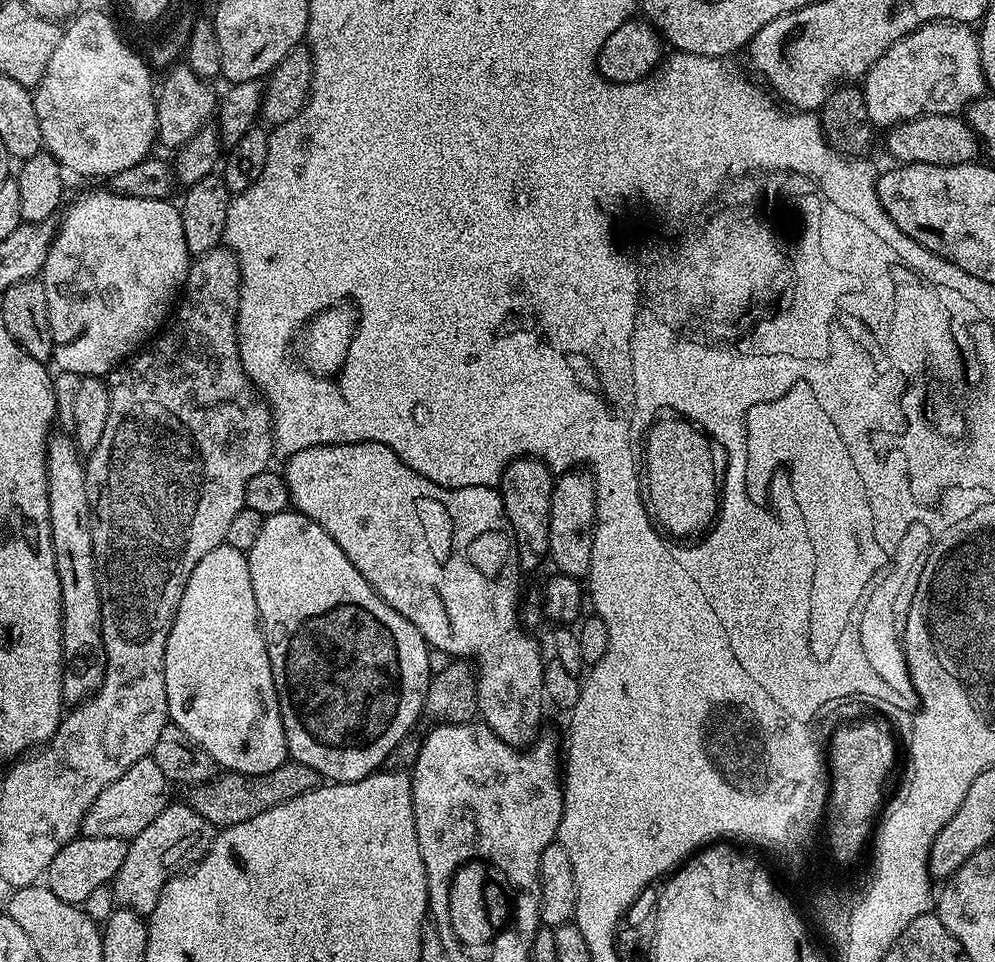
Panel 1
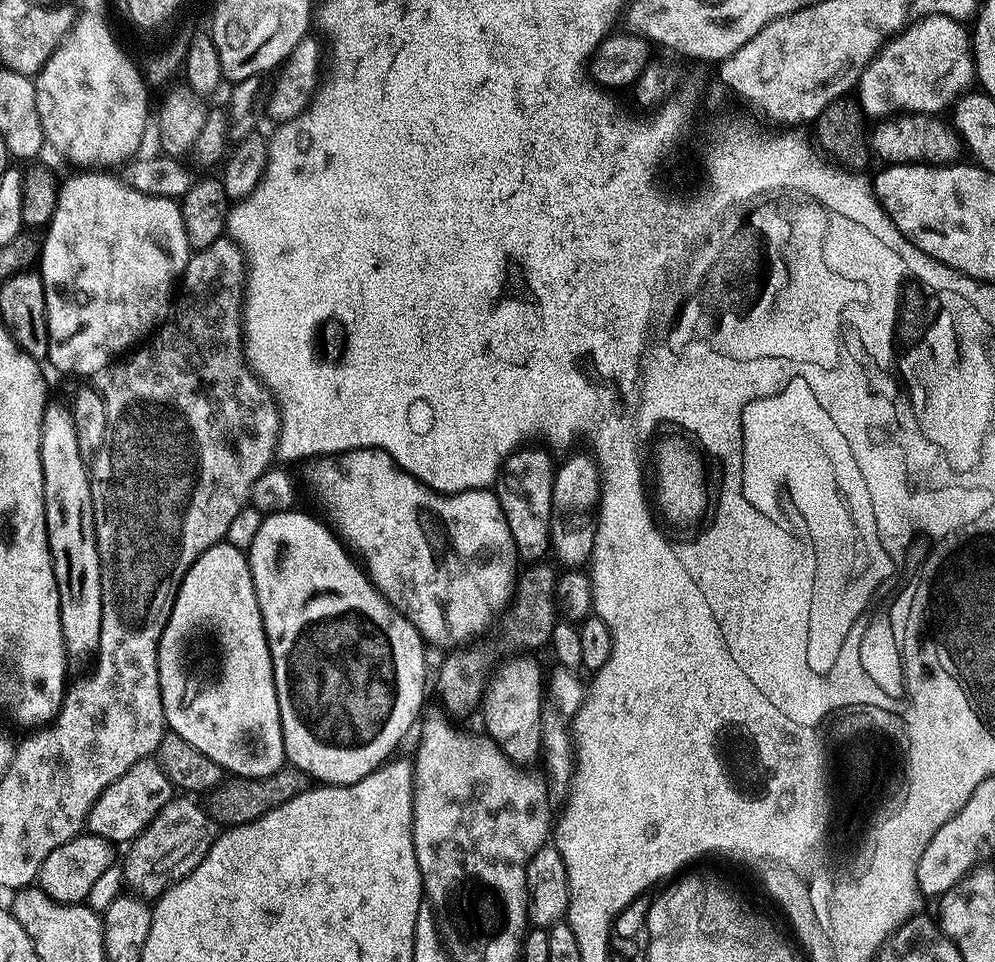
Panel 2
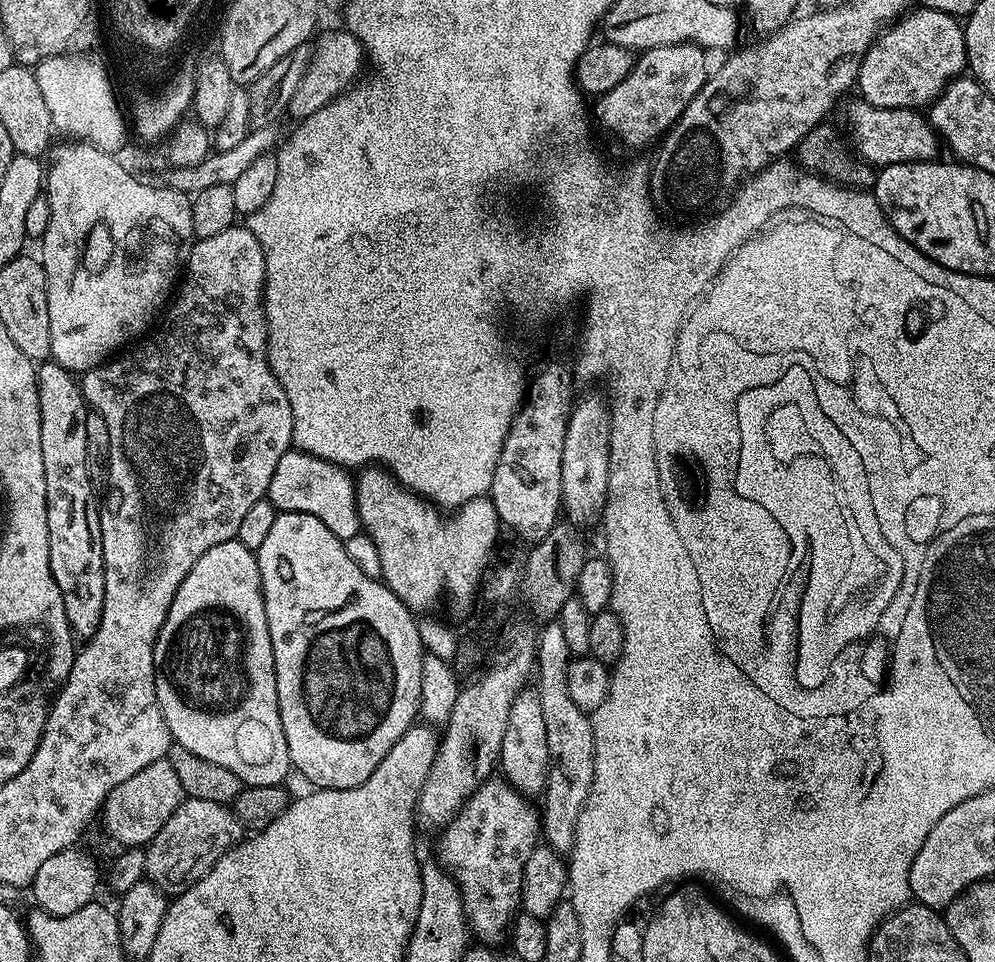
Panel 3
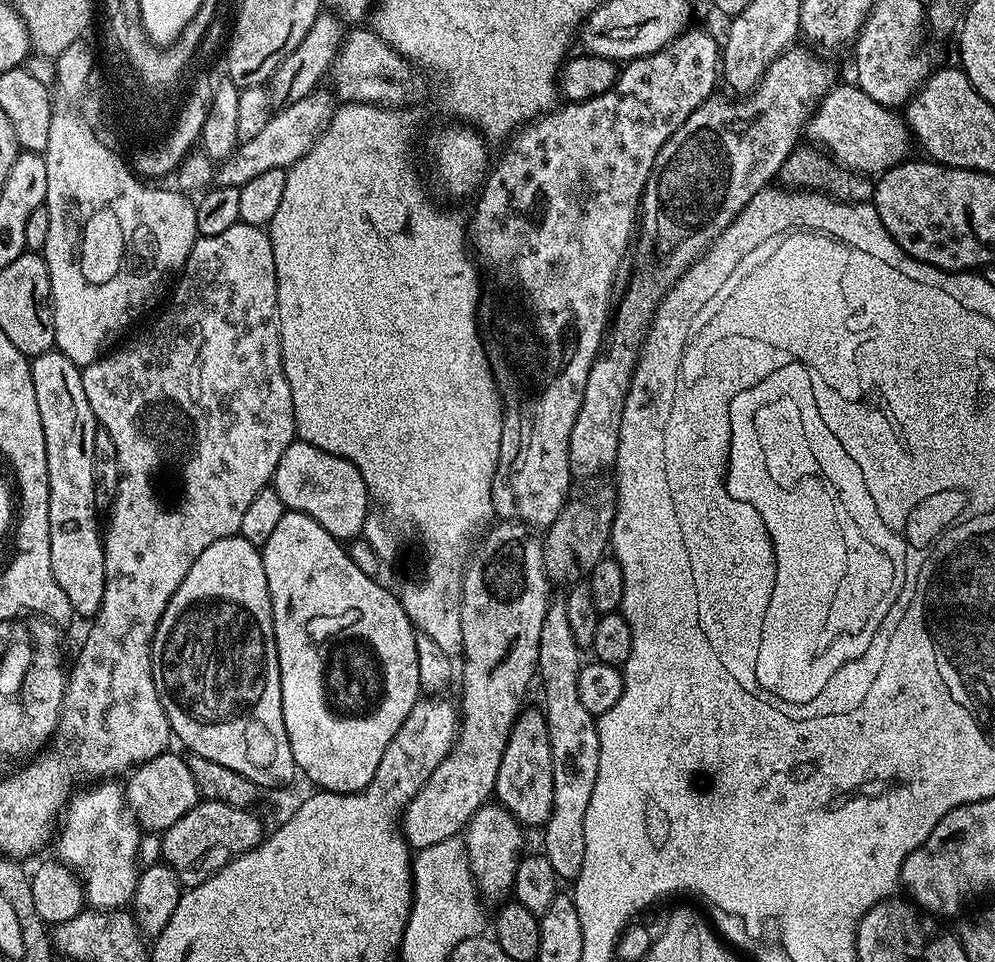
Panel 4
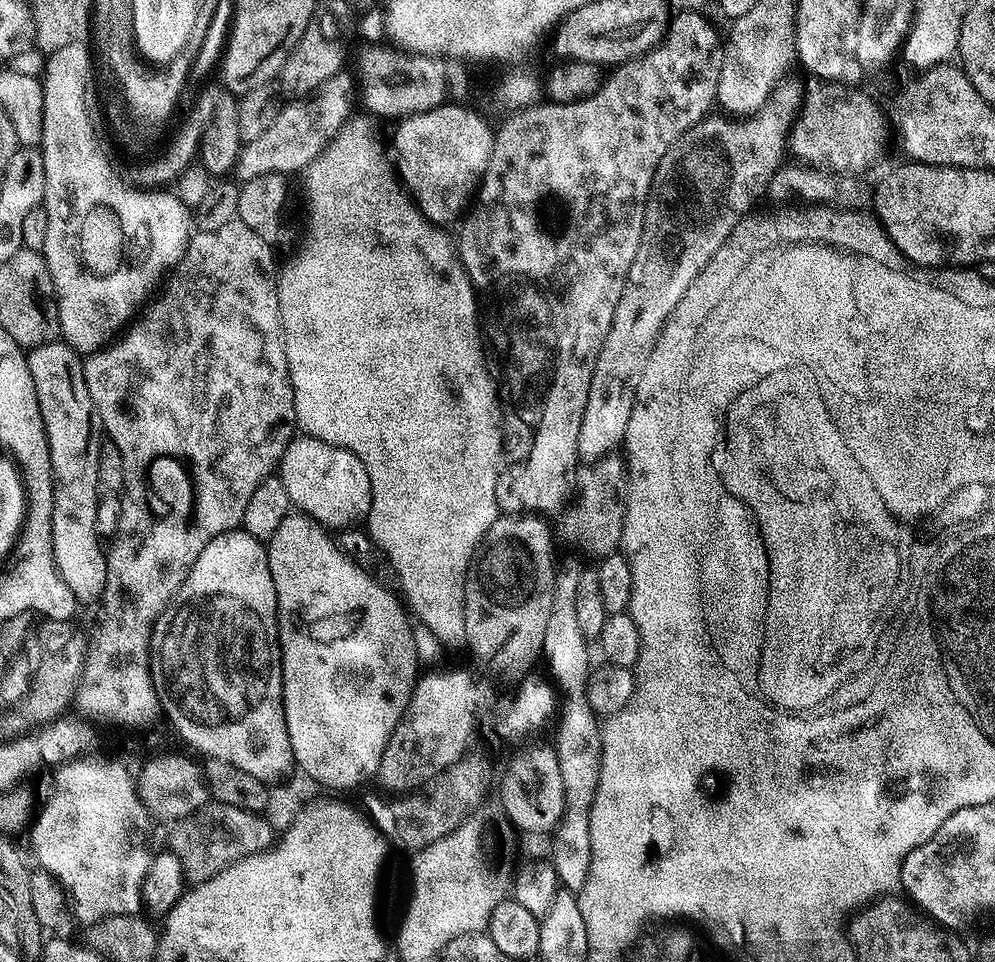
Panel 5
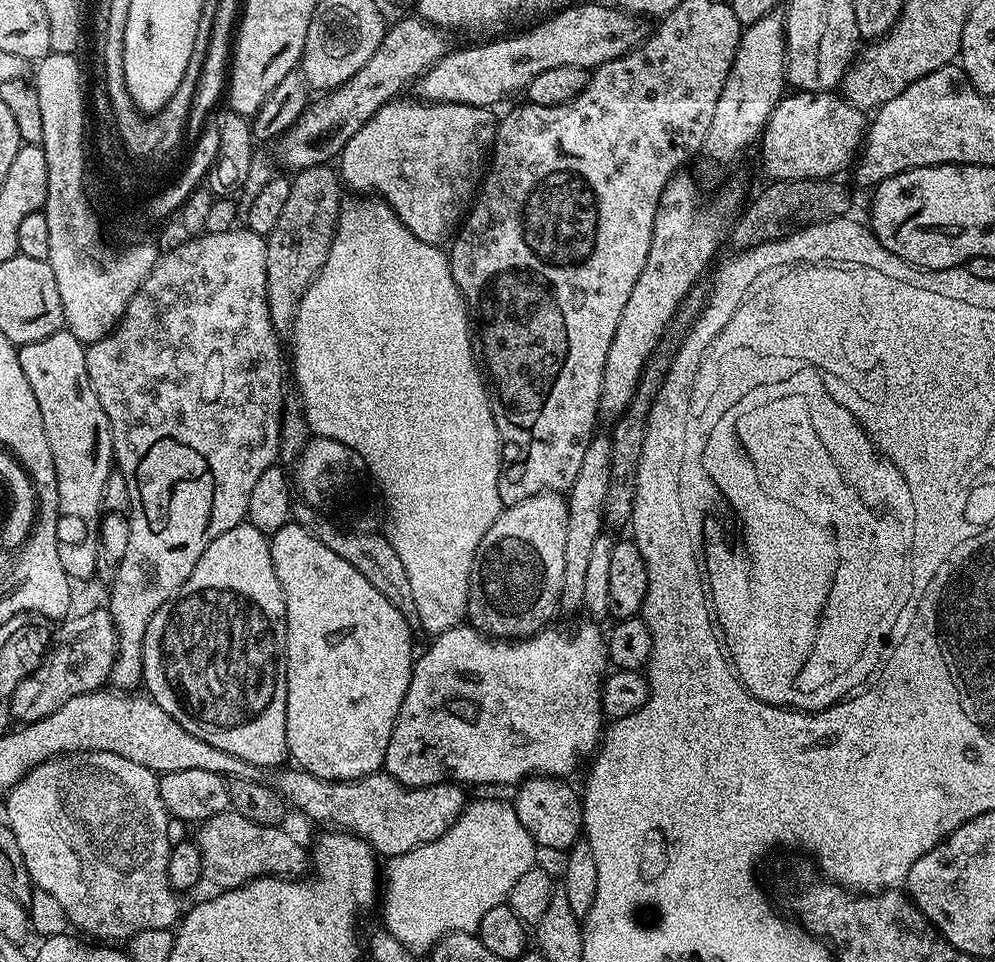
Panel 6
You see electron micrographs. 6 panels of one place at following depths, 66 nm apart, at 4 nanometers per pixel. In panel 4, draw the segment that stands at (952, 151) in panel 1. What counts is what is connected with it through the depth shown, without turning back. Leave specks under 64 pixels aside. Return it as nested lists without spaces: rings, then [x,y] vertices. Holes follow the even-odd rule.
[[[852,82],[833,83],[825,92],[815,112],[808,118],[806,136],[853,174],[883,174],[889,168],[905,163],[909,159],[908,147],[914,144],[914,137],[908,131],[908,122],[903,115],[885,104],[874,102],[870,94]]]

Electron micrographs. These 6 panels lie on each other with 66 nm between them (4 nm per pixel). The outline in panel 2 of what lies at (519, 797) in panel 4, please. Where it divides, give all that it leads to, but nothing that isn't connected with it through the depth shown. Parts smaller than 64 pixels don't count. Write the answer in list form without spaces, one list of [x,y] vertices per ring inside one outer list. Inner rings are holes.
[[[512,660],[500,672],[500,677],[491,681],[482,701],[484,724],[487,735],[496,741],[515,764],[532,766],[541,759],[544,747],[544,700],[546,680],[540,677],[540,668],[532,660]]]

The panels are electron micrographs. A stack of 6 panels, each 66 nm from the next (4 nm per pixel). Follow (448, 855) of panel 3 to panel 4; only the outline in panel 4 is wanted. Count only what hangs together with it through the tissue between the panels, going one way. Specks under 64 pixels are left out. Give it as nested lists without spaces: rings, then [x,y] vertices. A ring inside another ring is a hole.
[[[489,802],[478,809],[472,816],[466,831],[462,836],[462,843],[466,849],[468,865],[472,868],[472,877],[476,879],[476,887],[485,897],[504,896],[513,891],[516,883],[516,868],[520,865],[524,848],[524,832],[519,820],[515,820],[499,803]]]

